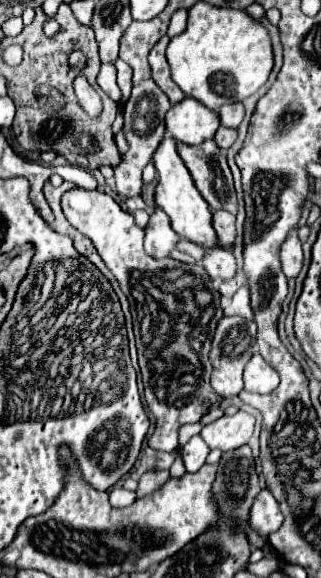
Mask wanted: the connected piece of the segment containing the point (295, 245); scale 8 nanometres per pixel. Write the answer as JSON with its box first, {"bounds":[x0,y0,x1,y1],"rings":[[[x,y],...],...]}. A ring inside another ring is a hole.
{"bounds":[280,232,304,278],"rings":[[[290,232],[290,234],[288,234],[286,242],[282,244],[280,258],[282,258],[282,270],[284,270],[284,274],[286,274],[288,278],[296,278],[298,272],[302,270],[302,260],[304,260],[302,244],[300,244],[296,232]]]}

